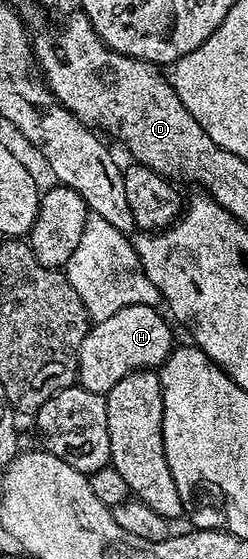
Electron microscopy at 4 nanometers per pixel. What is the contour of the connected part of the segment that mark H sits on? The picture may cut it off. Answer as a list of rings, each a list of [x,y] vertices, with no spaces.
[[[128,306],[119,308],[119,312],[115,312],[115,316],[107,316],[107,320],[93,322],[79,348],[77,382],[80,386],[87,392],[107,395],[111,392],[111,388],[115,388],[115,384],[119,384],[119,380],[123,380],[123,376],[136,370],[161,367],[175,348],[175,341],[173,342],[172,328],[165,323],[166,315],[164,313],[161,315],[159,311],[160,309],[152,306]]]

